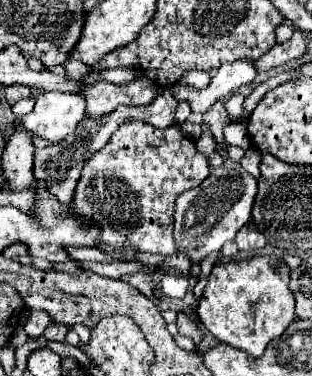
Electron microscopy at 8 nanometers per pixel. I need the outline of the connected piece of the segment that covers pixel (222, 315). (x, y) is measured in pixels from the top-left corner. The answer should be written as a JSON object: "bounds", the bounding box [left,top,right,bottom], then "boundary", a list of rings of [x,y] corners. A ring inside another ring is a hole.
{"bounds":[196,255,296,357],"boundary":[[[258,255],[248,261],[218,261],[198,301],[196,315],[218,341],[260,357],[268,341],[280,337],[296,319],[288,273],[286,263],[274,255]]]}

